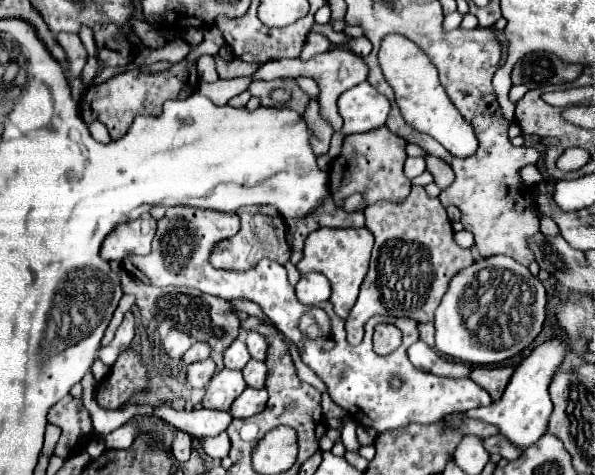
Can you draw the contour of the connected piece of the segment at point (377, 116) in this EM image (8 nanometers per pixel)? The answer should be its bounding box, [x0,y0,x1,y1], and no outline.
[328,83,390,159]

